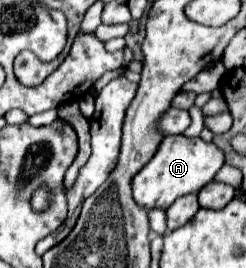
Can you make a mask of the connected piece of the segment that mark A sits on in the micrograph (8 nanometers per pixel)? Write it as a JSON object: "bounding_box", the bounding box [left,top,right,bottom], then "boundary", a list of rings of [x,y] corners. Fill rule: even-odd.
{"bounding_box":[132,136,224,210],"boundary":[[[166,136],[152,160],[134,176],[132,194],[142,206],[166,210],[176,198],[186,194],[196,194],[202,186],[214,180],[216,172],[224,166],[224,152],[214,142],[204,142],[202,138],[190,136]]]}

